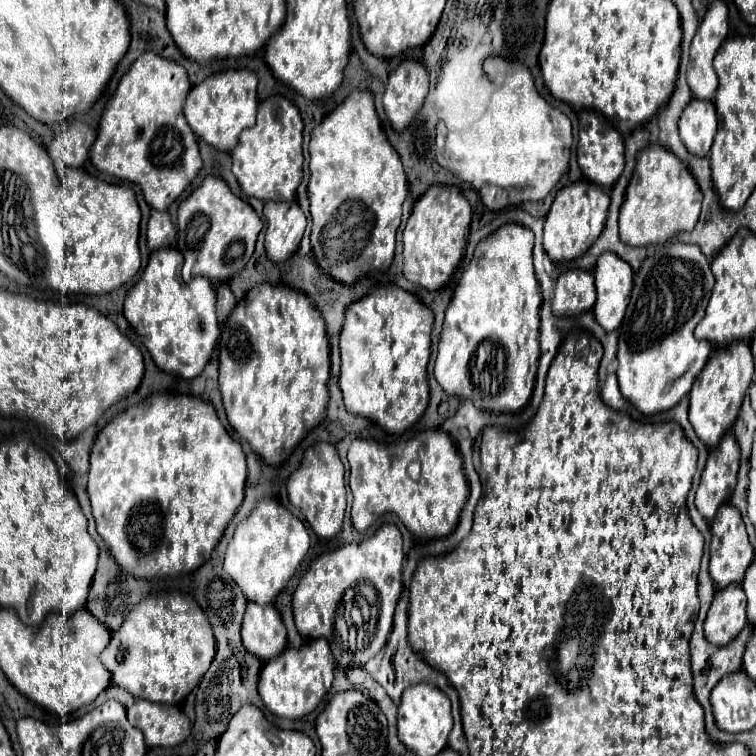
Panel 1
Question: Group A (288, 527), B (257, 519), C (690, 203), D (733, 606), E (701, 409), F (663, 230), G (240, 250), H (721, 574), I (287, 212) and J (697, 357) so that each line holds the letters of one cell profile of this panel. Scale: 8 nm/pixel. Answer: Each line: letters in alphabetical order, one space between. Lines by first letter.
A B
C F
D
E
G
H
I
J

